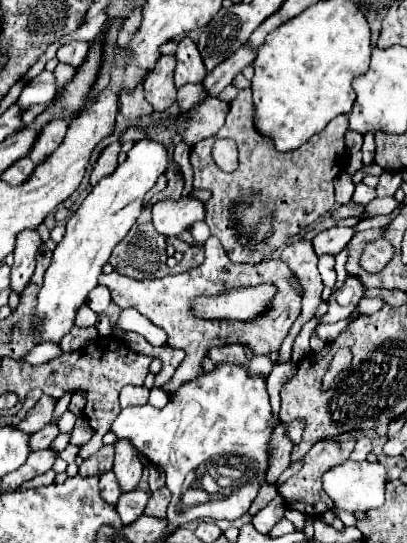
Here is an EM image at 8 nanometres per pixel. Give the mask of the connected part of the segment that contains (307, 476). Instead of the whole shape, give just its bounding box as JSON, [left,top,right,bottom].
[279,438,357,518]

